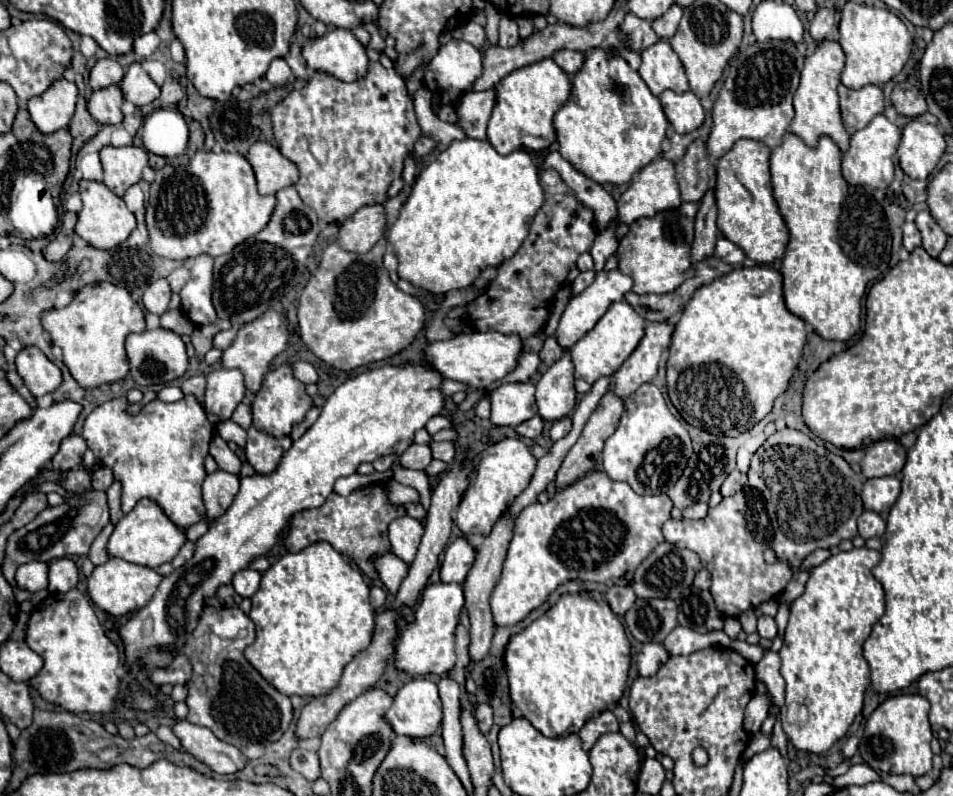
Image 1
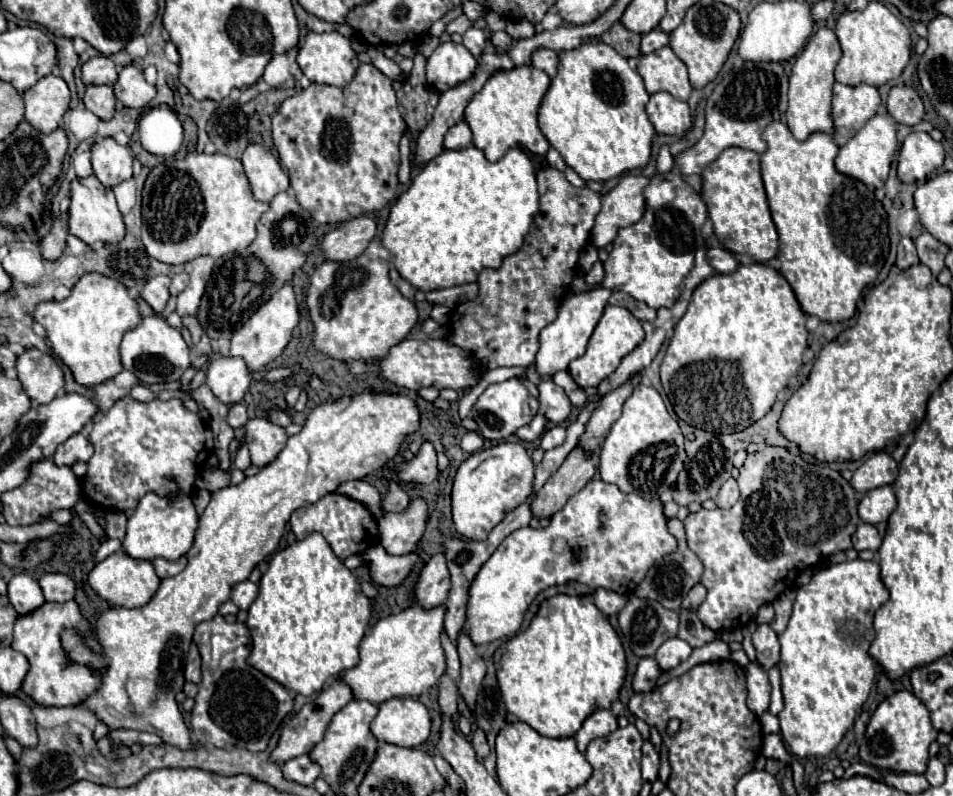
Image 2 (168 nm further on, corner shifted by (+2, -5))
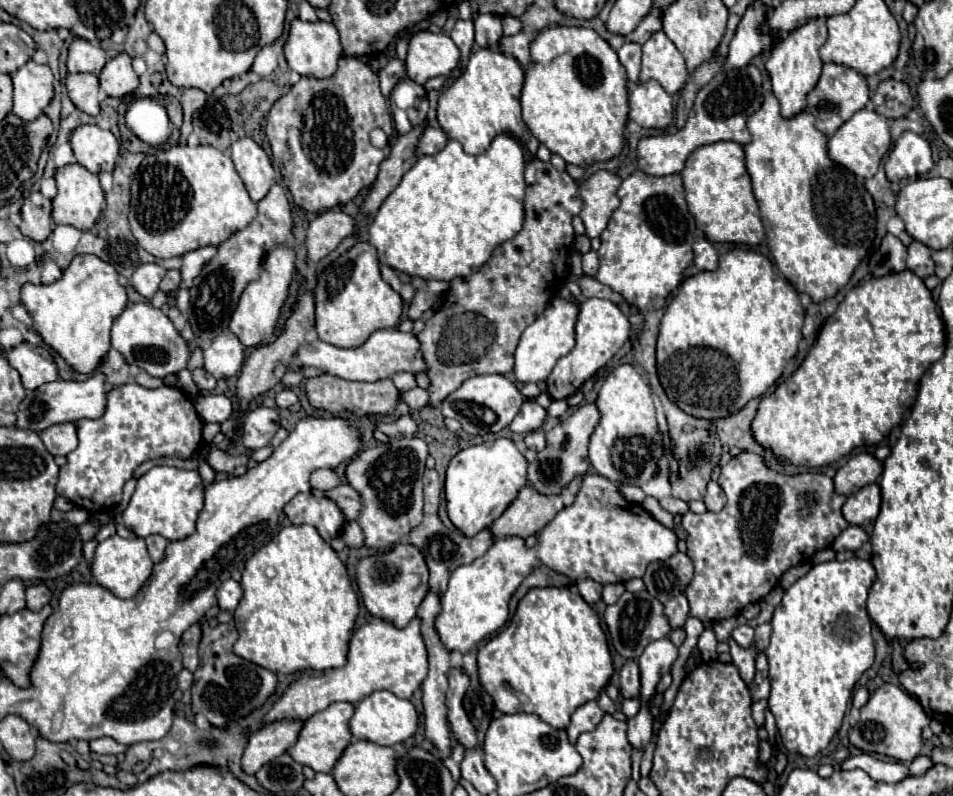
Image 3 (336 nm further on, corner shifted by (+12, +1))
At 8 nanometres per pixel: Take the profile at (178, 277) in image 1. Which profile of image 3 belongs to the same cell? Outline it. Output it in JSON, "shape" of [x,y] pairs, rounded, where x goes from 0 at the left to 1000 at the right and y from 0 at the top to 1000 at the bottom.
{"shape":[[[180,338],[180,340],[176,340],[174,348],[170,351],[168,363],[170,363],[172,368],[176,368],[176,366],[180,366],[180,363],[187,363],[187,358],[189,358],[189,340]]]}

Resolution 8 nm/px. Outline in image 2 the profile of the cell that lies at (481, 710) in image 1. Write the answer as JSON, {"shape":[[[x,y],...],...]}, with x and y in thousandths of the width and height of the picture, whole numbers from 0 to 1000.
{"shape":[[[504,916],[497,918],[497,923],[495,923],[495,938],[497,938],[497,943],[499,943],[502,956],[508,956],[508,954],[512,951],[514,941],[512,941],[512,933],[510,933],[510,923],[508,923],[508,918],[504,918]]]}

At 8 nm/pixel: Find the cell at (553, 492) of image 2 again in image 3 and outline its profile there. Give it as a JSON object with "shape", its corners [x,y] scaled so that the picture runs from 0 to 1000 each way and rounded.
{"shape":[[[602,599],[602,604],[598,604],[590,619],[573,624],[571,619],[556,614],[556,609],[550,609],[544,624],[533,634],[531,644],[527,644],[527,649],[514,660],[518,675],[525,677],[531,672],[544,672],[552,677],[554,672],[565,670],[590,637],[594,637],[594,629],[596,634],[602,629],[607,612],[609,599]]]}

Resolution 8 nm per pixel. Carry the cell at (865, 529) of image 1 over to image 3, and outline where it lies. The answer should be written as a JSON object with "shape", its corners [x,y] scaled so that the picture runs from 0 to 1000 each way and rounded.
{"shape":[[[890,660],[879,675],[877,680],[873,682],[873,690],[875,692],[886,692],[886,690],[892,690],[892,692],[900,692],[907,682],[911,680],[911,672],[905,662],[900,660]]]}

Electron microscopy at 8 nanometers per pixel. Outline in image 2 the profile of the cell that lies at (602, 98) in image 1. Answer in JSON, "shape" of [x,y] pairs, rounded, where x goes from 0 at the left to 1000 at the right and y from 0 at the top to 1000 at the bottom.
{"shape":[[[615,52],[604,62],[586,67],[586,92],[577,102],[577,109],[565,137],[565,160],[575,180],[590,195],[613,227],[636,227],[663,212],[678,210],[684,185],[684,155],[678,144],[678,129],[682,119],[676,112],[676,102],[659,77],[632,52]]]}

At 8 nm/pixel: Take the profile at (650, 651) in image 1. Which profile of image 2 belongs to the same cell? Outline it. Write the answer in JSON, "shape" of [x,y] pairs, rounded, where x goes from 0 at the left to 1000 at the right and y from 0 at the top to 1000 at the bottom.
{"shape":[[[684,825],[680,828],[672,828],[669,833],[669,840],[665,845],[665,856],[663,856],[663,863],[667,871],[680,871],[684,868],[684,863],[688,861],[688,853],[693,848],[693,838],[688,838],[688,830]]]}

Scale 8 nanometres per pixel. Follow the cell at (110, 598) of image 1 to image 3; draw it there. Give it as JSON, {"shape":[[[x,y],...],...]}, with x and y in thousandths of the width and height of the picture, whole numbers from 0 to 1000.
{"shape":[[[124,672],[113,675],[111,680],[103,682],[101,695],[99,695],[99,705],[97,705],[97,725],[103,730],[103,735],[115,740],[122,750],[141,750],[147,737],[153,732],[153,727],[159,720],[159,702],[155,697],[153,682],[147,675],[136,675],[136,677],[128,677]]]}

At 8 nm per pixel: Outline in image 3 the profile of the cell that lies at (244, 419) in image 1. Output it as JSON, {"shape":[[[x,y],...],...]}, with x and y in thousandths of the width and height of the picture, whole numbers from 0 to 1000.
{"shape":[[[208,496],[204,511],[214,531],[233,531],[243,521],[243,504],[237,496]]]}

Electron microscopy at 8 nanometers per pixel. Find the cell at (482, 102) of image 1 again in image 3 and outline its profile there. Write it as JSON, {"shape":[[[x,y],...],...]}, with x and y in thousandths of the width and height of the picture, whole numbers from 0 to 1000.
{"shape":[[[449,160],[439,180],[439,195],[455,195],[464,190],[470,180],[468,167],[462,160]]]}

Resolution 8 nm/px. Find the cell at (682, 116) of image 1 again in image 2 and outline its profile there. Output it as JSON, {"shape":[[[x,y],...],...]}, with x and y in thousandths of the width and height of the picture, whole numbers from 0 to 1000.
{"shape":[[[699,114],[682,119],[678,142],[688,167],[716,172],[726,160],[726,144],[724,144],[722,129],[701,119]]]}

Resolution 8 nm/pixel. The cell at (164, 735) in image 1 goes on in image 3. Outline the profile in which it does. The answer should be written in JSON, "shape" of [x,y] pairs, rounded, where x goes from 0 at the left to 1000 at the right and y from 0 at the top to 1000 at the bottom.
{"shape":[[[103,926],[103,928],[94,931],[94,941],[101,946],[124,948],[124,946],[130,946],[134,941],[134,936],[124,936],[122,931],[115,931],[115,926]]]}

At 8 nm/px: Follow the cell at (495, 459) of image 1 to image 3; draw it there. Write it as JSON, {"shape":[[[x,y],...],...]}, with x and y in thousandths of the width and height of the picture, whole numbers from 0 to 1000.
{"shape":[[[535,552],[510,554],[476,572],[468,589],[466,612],[468,642],[474,660],[489,675],[497,675],[502,667],[516,660],[552,609],[552,587],[554,579]]]}

